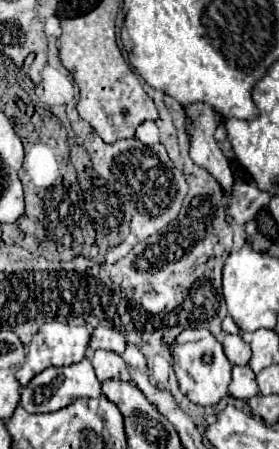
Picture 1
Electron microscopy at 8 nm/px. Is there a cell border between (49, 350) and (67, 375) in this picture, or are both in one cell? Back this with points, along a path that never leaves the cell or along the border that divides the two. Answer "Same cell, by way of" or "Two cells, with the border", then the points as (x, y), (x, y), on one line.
Two cells, with the border (22, 388), (28, 386), (32, 378), (35, 378), (40, 372), (52, 366), (71, 366), (81, 362), (88, 356)

